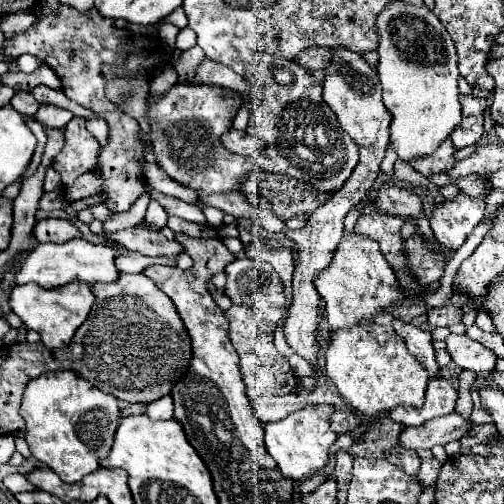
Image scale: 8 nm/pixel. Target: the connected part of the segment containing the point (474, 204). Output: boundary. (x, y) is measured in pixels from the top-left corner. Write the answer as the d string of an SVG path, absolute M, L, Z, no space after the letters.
M460 190L454 200L434 204L430 214L430 228L434 232L434 238L452 250L458 250L464 244L466 236L484 218L484 200L486 196L472 198Z

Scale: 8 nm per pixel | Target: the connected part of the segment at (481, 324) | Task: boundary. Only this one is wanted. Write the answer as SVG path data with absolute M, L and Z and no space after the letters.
M481 310L478 312L475 325L486 332L495 332L495 327L493 325L490 315L485 311Z

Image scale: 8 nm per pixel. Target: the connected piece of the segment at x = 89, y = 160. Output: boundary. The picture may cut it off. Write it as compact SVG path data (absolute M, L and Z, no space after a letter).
M76 116L73 117L65 128L64 147L60 154L56 156L56 160L54 160L54 170L60 174L62 184L64 184L64 186L72 186L78 176L82 176L84 172L94 170L94 168L98 166L98 150L100 150L100 144L98 144L98 140L88 132L86 119Z

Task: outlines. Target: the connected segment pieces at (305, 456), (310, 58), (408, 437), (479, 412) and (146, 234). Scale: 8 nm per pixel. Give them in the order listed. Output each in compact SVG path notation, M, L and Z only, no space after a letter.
M314 404L302 410L288 414L284 420L266 424L266 446L280 472L290 480L304 480L306 476L320 472L328 464L328 448L336 440L336 434L330 430L330 414L334 406Z
M314 46L314 48L306 48L306 50L298 52L298 56L294 60L298 66L304 66L308 70L322 70L322 68L326 68L328 58L330 58L328 48Z
M452 412L442 418L428 420L420 426L406 426L400 434L400 444L404 448L420 450L420 448L432 448L436 444L446 444L452 440L460 440L470 430L470 420L462 418L462 414Z
M472 390L472 402L474 402L474 410L470 414L472 422L474 424L490 424L492 422L492 416L490 416L490 412L484 412L484 408L480 404L480 394L476 390Z
M138 226L114 232L112 242L122 244L130 250L138 250L146 256L162 256L162 254L178 254L184 252L184 248L176 240L166 240L162 234L152 230L142 230Z

